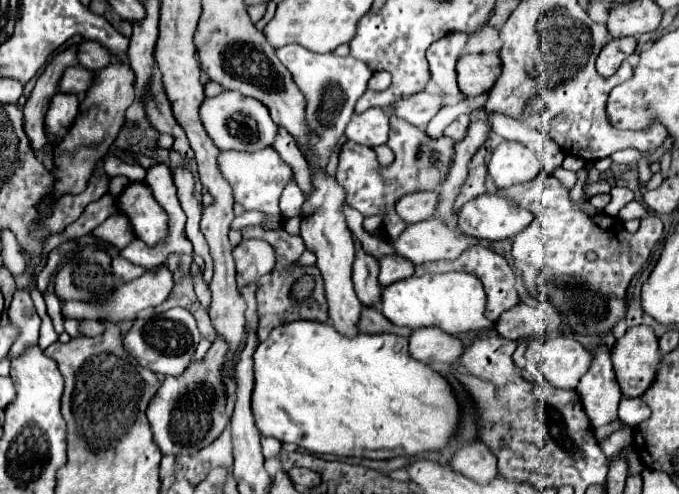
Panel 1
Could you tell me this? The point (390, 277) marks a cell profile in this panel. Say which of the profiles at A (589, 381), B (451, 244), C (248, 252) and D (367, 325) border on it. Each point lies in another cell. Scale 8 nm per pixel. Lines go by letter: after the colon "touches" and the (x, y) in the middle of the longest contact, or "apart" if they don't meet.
A: apart
B: touches (406, 258)
C: apart
D: apart

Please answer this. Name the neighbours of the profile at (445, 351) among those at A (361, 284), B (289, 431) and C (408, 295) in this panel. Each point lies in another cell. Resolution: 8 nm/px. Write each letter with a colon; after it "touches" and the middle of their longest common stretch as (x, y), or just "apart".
A: apart
B: touches (416, 358)
C: touches (439, 328)

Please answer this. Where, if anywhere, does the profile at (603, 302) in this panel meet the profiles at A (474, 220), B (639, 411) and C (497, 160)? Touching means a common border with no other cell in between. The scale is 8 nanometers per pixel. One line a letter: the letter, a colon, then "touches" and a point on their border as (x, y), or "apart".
A: touches (521, 208)
B: apart
C: touches (522, 182)

